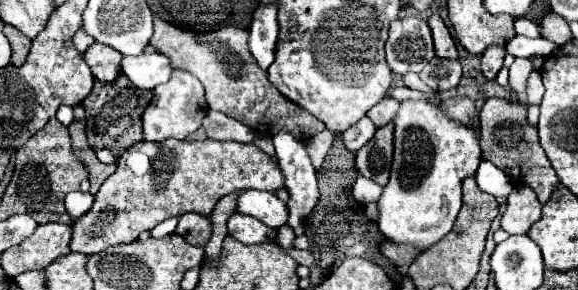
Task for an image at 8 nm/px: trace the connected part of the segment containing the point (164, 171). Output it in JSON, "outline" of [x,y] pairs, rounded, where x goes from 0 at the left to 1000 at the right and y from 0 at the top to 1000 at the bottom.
{"outline":[[[292,479],[275,493],[240,486],[206,541],[202,590],[178,624],[175,652],[164,672],[161,714],[126,769],[123,866],[147,872],[147,879],[175,872],[196,845],[234,831],[240,803],[261,797],[268,776],[275,776],[292,748],[310,748],[327,728],[344,741],[362,741],[382,679],[417,652],[455,652],[472,666],[483,652],[493,652],[490,597],[483,569],[438,493],[372,486],[372,479],[355,479],[355,486]]]}

